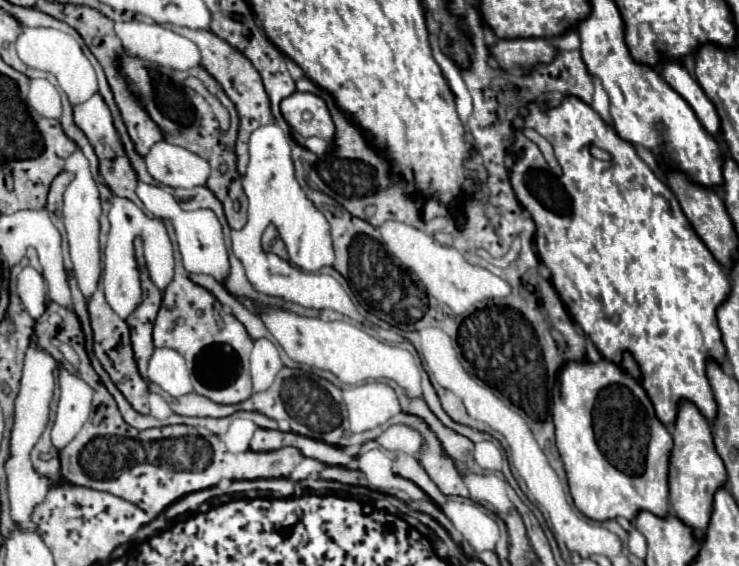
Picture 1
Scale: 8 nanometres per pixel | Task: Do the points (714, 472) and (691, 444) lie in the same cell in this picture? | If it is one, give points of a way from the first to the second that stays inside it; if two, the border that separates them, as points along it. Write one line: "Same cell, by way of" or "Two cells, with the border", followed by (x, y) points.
Same cell, by way of (692, 456), (692, 447)

